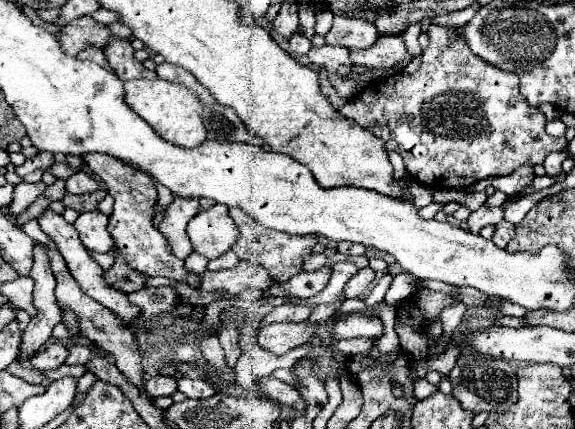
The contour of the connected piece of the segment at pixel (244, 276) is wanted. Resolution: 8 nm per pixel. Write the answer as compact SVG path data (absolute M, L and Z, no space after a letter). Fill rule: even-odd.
M242 260L238 266L230 270L204 272L200 290L206 290L206 292L228 290L230 294L240 294L242 290L262 286L264 278L270 278L270 274L260 264L252 260Z

